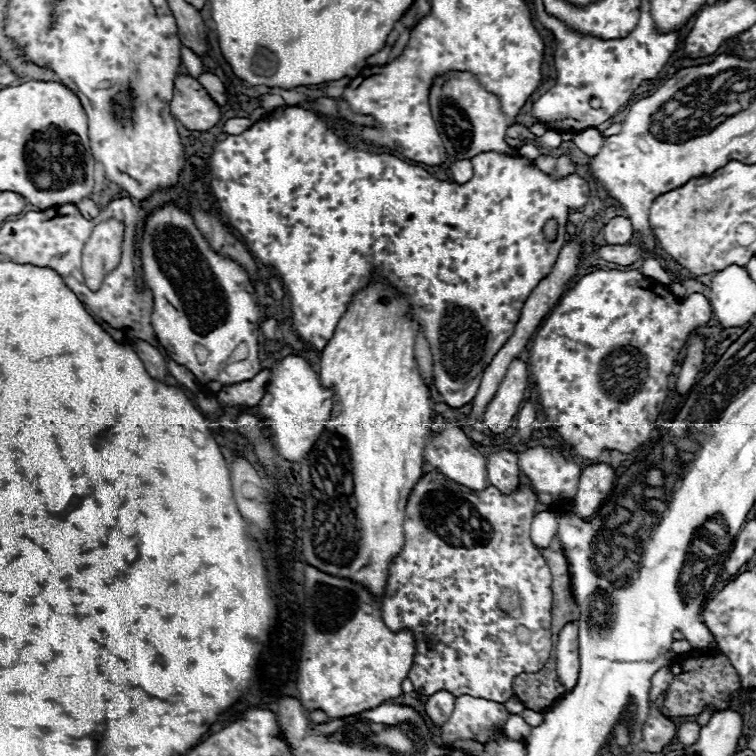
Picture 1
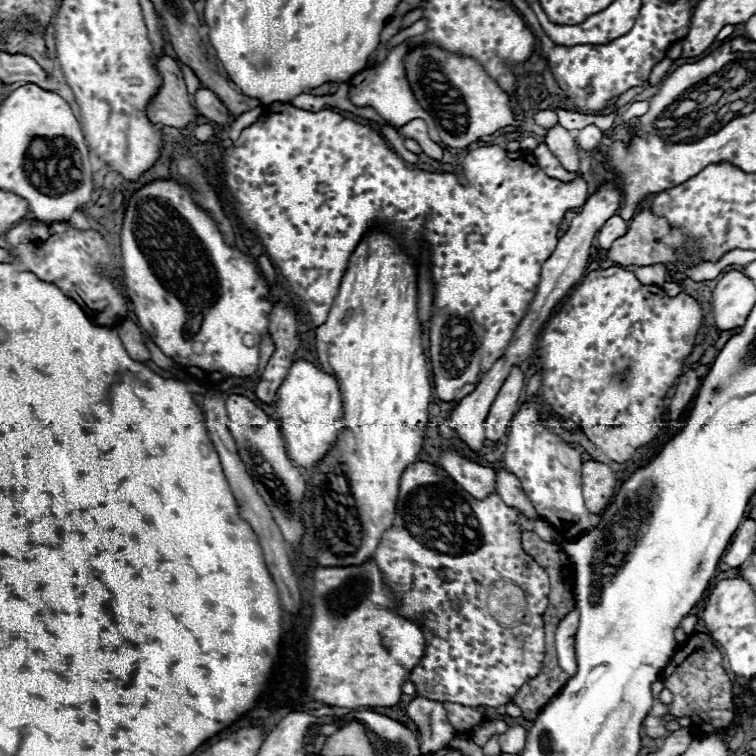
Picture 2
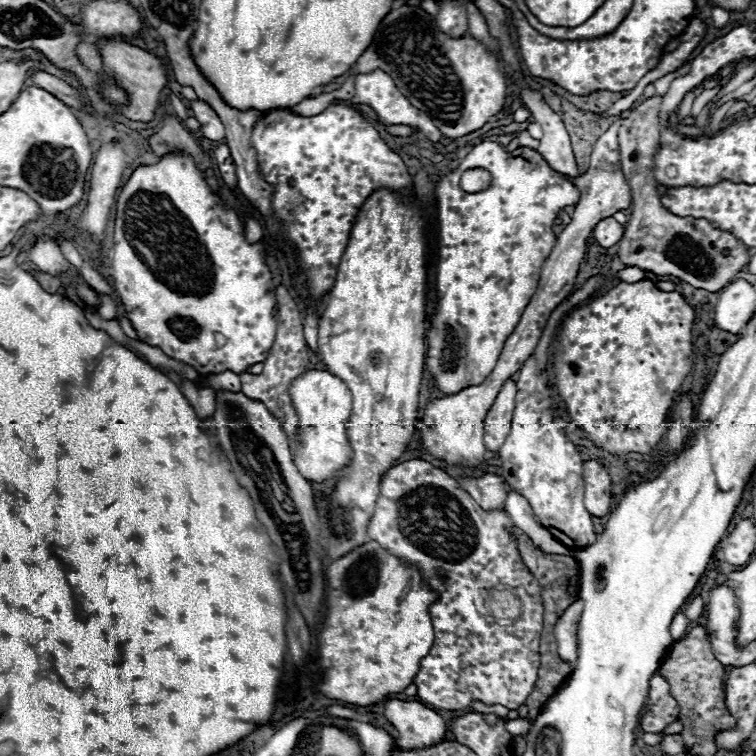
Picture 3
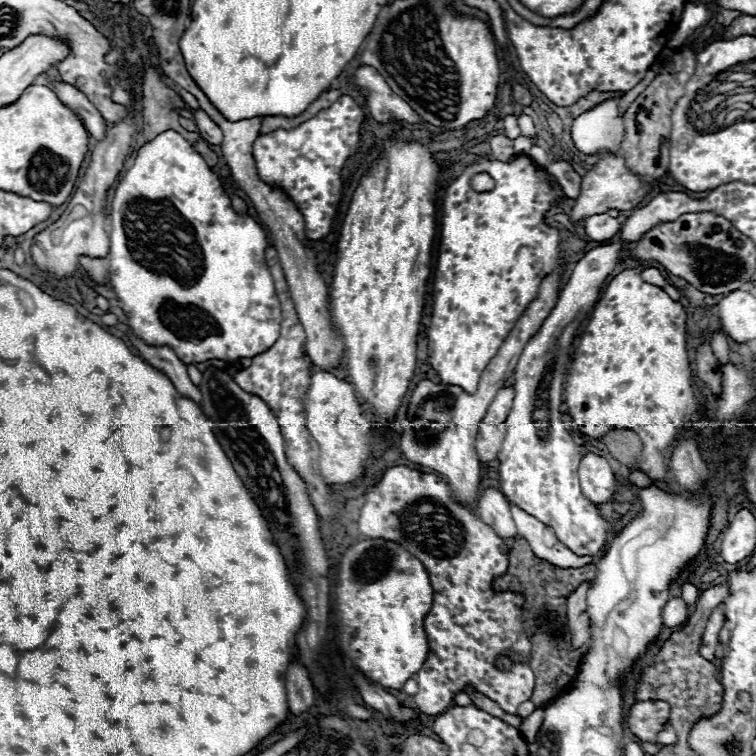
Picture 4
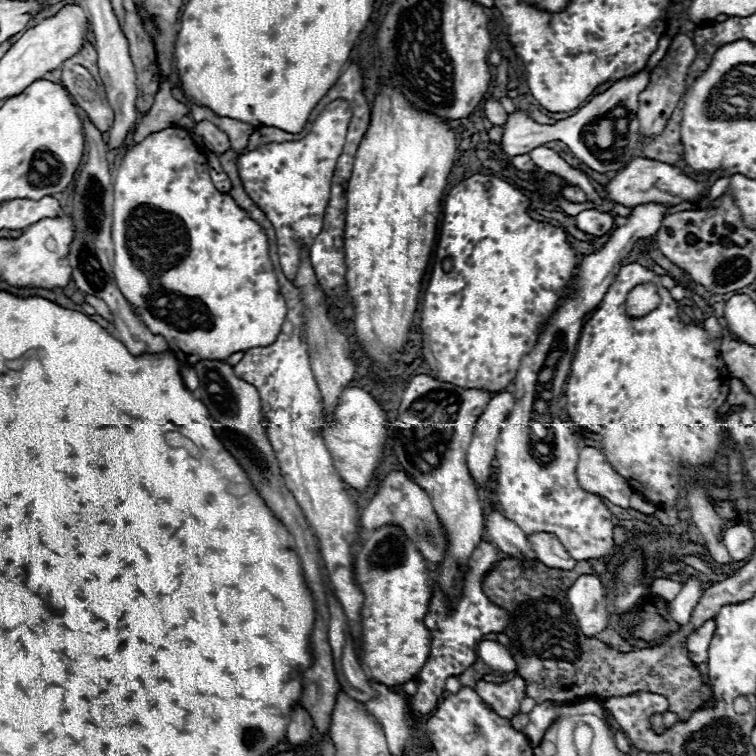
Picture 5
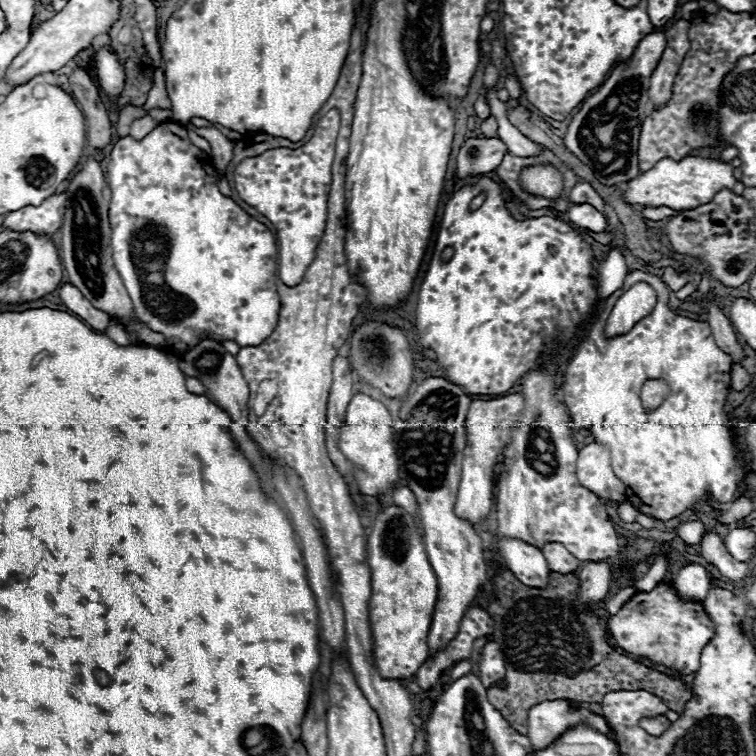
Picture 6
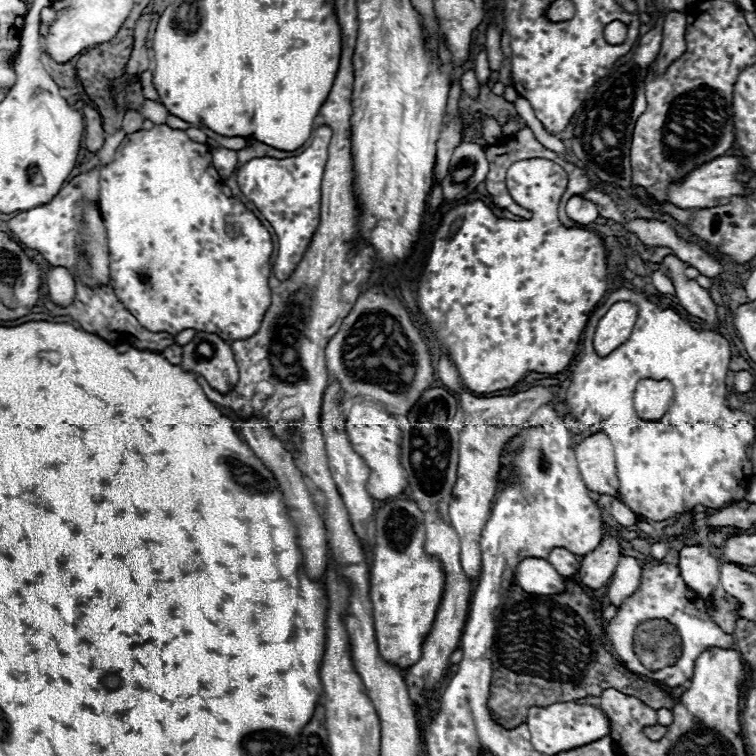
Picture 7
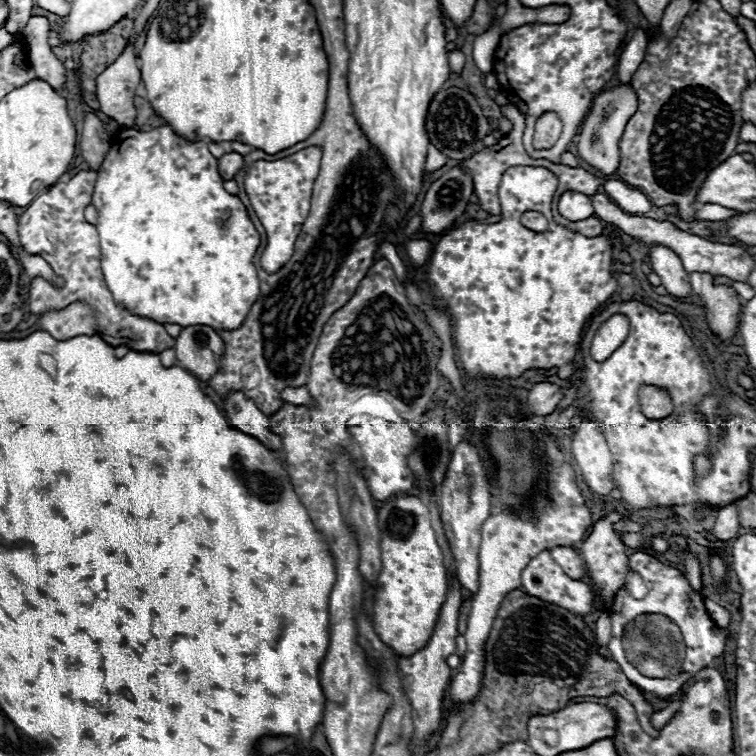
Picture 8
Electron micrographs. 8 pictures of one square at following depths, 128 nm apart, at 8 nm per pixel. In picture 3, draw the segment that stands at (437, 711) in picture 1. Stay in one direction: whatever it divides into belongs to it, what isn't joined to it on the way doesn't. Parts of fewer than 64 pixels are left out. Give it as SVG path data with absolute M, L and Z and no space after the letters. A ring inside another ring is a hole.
M386 700L384 708L386 718L398 730L398 744L404 750L426 748L444 740L448 734L446 720L434 708L428 708L418 700Z

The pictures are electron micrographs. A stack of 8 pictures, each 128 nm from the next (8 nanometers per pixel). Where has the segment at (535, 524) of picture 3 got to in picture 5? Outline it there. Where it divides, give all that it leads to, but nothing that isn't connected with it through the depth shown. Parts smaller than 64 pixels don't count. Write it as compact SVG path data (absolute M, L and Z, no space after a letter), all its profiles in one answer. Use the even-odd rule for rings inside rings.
M534 532L526 534L530 540L530 546L534 548L538 560L546 564L548 568L558 568L558 570L572 570L576 560L566 552L566 548L558 542L558 538L550 532Z

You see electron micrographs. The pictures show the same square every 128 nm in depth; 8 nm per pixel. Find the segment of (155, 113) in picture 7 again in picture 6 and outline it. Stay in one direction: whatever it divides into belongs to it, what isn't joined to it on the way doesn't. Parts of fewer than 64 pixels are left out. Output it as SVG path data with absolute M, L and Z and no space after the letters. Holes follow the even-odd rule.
M126 106L126 108L120 112L116 134L118 134L120 138L124 138L124 136L126 136L126 126L128 126L132 120L136 120L136 118L140 118L140 116L144 116L144 114L146 114L146 110L140 108L140 106Z

